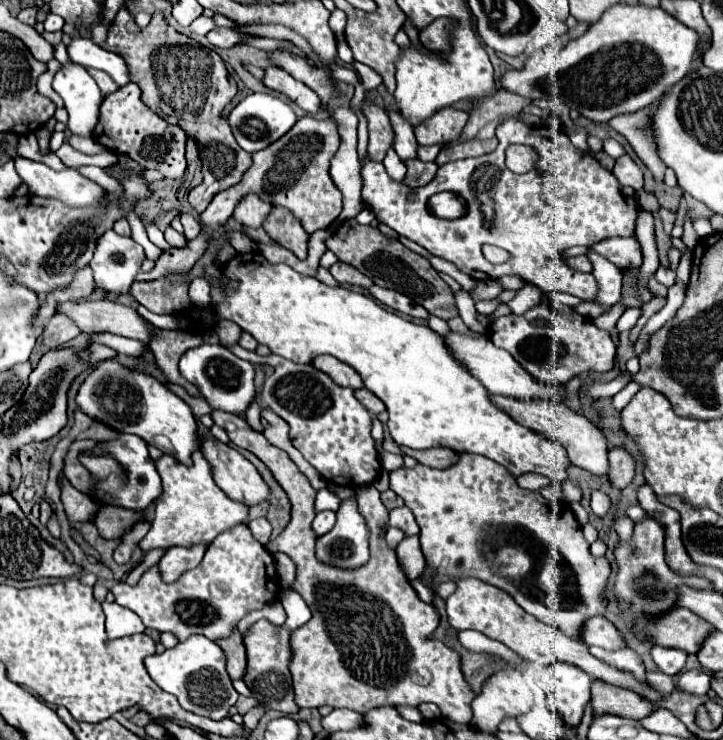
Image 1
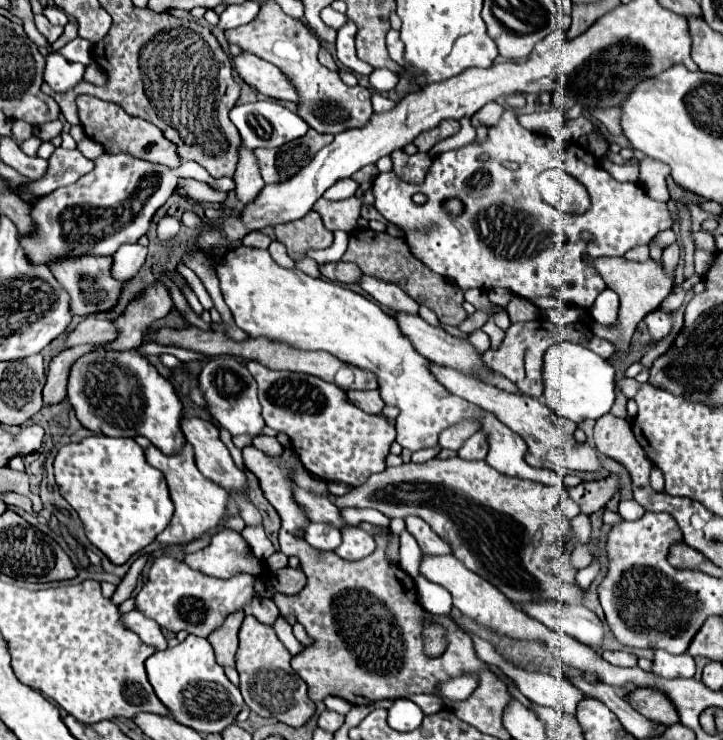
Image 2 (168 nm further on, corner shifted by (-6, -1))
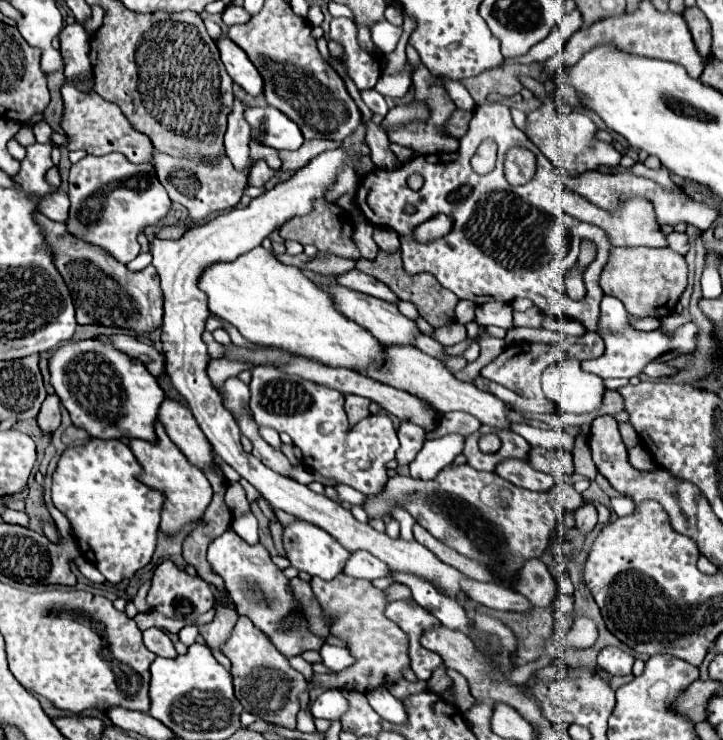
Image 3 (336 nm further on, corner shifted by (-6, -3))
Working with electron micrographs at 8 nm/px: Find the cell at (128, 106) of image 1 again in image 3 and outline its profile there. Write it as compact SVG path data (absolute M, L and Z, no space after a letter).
M65 83L61 89L63 97L63 115L61 115L61 127L65 135L69 137L67 149L77 151L83 149L91 155L107 155L107 153L121 153L131 163L147 163L153 155L153 145L147 135L141 135L135 131L129 121L121 115L121 109L115 103L109 103L101 99L95 91L81 93L75 85Z

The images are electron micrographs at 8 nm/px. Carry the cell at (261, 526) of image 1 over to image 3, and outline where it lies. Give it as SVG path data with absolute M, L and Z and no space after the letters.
M231 483L229 485L229 489L225 493L225 503L233 511L235 517L239 517L239 515L249 511L249 501L245 497L245 489L239 483Z

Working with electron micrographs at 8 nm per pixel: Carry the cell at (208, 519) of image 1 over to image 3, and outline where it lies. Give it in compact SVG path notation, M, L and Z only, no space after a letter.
M155 421L155 433L157 433L157 443L131 439L129 449L133 451L135 459L143 467L139 481L143 481L147 487L165 495L165 503L163 503L163 511L161 511L161 529L171 535L187 525L199 523L207 505L211 503L213 491L211 491L211 485L209 485L207 477L203 475L203 471L187 461L187 457L179 451L179 447L167 437L167 433L159 421Z

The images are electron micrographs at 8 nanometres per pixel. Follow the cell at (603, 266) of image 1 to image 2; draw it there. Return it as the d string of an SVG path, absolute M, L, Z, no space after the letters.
M607 287L603 293L599 293L589 313L601 325L613 325L617 321L617 309L619 309L619 297L613 289Z

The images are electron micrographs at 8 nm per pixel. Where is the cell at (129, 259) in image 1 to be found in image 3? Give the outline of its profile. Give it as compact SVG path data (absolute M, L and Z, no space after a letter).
M139 253L133 261L127 263L127 269L131 269L131 271L141 271L141 269L145 269L147 265L151 265L151 253Z

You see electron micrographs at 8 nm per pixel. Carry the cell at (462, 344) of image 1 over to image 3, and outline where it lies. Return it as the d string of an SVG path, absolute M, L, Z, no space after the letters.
M333 285L333 287L323 287L323 291L327 291L331 295L331 299L335 299L335 307L339 307L339 311L343 311L343 315L347 315L351 321L363 325L367 331L371 331L371 335L375 335L379 339L379 343L383 345L391 345L391 343L399 343L399 345L411 345L411 341L415 339L415 335L419 333L417 325L403 317L395 305L375 299L371 295L341 287L341 285Z

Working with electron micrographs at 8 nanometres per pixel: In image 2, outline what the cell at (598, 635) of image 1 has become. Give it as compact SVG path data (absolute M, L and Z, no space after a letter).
M551 601L551 603L523 603L519 607L545 627L571 635L589 647L601 647L603 643L603 621L583 605L567 605Z

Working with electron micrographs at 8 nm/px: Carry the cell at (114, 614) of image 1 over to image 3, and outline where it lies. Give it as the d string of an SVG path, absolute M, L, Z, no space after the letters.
M151 627L151 629L143 631L143 643L145 643L145 647L147 647L149 651L153 651L153 653L159 655L159 657L169 657L169 659L175 659L175 657L177 657L177 651L175 651L175 647L173 647L173 641L171 641L169 635L167 635L165 631L161 631L161 629Z

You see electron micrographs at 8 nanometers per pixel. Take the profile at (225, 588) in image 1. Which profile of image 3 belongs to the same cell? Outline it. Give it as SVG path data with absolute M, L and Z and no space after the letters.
M163 561L153 573L153 585L149 589L147 603L151 609L171 619L197 619L199 615L207 613L213 607L213 593L201 577L191 577L185 571L177 569L175 563Z

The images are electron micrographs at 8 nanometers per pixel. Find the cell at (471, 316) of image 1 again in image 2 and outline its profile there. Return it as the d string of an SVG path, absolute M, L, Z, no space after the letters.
M475 329L469 335L469 341L473 341L475 349L479 349L479 351L487 351L491 347L491 341L487 339L487 333L483 333L483 329Z

